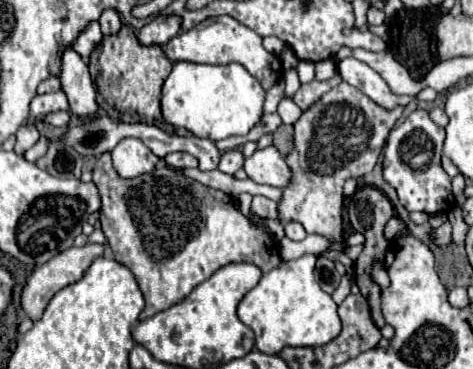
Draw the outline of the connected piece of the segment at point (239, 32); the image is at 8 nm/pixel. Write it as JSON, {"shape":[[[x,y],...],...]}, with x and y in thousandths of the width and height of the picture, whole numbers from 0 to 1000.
{"shape":[[[448,46],[427,57],[402,84],[376,89],[368,106],[359,106],[347,127],[351,154],[372,171],[372,165],[406,165],[406,171],[507,171],[516,176],[529,203],[537,203],[558,241],[571,241],[592,209],[596,209],[596,165],[588,165],[584,149],[567,144],[554,127],[554,100],[541,95],[533,79],[516,73],[490,46]]]}

